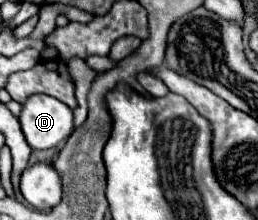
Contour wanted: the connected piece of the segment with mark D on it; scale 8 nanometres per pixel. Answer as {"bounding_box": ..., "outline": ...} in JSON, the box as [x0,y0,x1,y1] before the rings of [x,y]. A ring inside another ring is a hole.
{"bounding_box":[19,94,75,150],"outline":[[[47,94],[31,96],[23,104],[19,122],[27,144],[33,150],[57,148],[75,130],[73,110]]]}

